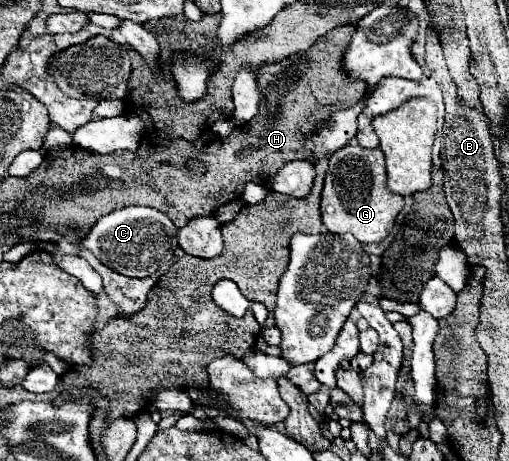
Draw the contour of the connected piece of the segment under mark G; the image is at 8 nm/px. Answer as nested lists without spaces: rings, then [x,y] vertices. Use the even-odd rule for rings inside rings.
[[[356,141],[330,155],[330,167],[322,189],[322,221],[332,233],[352,233],[360,243],[378,243],[394,227],[404,199],[386,185],[384,153],[364,149]]]

